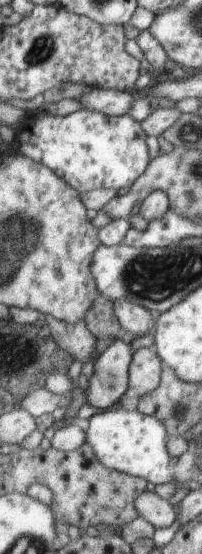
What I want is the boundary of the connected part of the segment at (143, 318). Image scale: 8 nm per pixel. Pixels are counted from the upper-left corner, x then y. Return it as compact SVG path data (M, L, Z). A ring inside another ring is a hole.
M126 300L116 302L114 313L120 323L122 332L129 331L129 333L133 333L135 338L154 333L155 325L151 312L142 305Z

